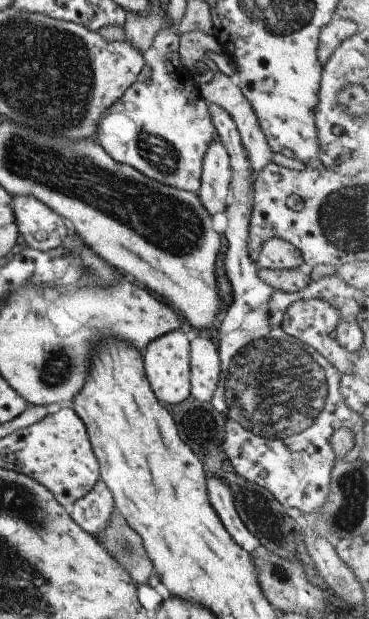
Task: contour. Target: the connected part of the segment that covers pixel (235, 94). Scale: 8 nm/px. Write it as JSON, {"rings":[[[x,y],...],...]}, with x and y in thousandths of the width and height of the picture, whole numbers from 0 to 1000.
{"rings":[[[585,100],[572,103],[580,113],[577,128],[572,132],[564,132],[564,136],[542,136],[537,139],[539,149],[558,165],[577,165],[588,173],[596,173],[621,184],[621,189],[629,192],[650,218],[656,236],[667,244],[680,268],[680,279],[691,284],[713,268],[721,268],[721,265],[734,260],[732,237],[721,229],[718,220],[710,216],[705,202],[699,200],[678,166],[661,158],[661,153],[645,142],[642,129],[615,124],[607,118],[591,115],[583,103]]]}

